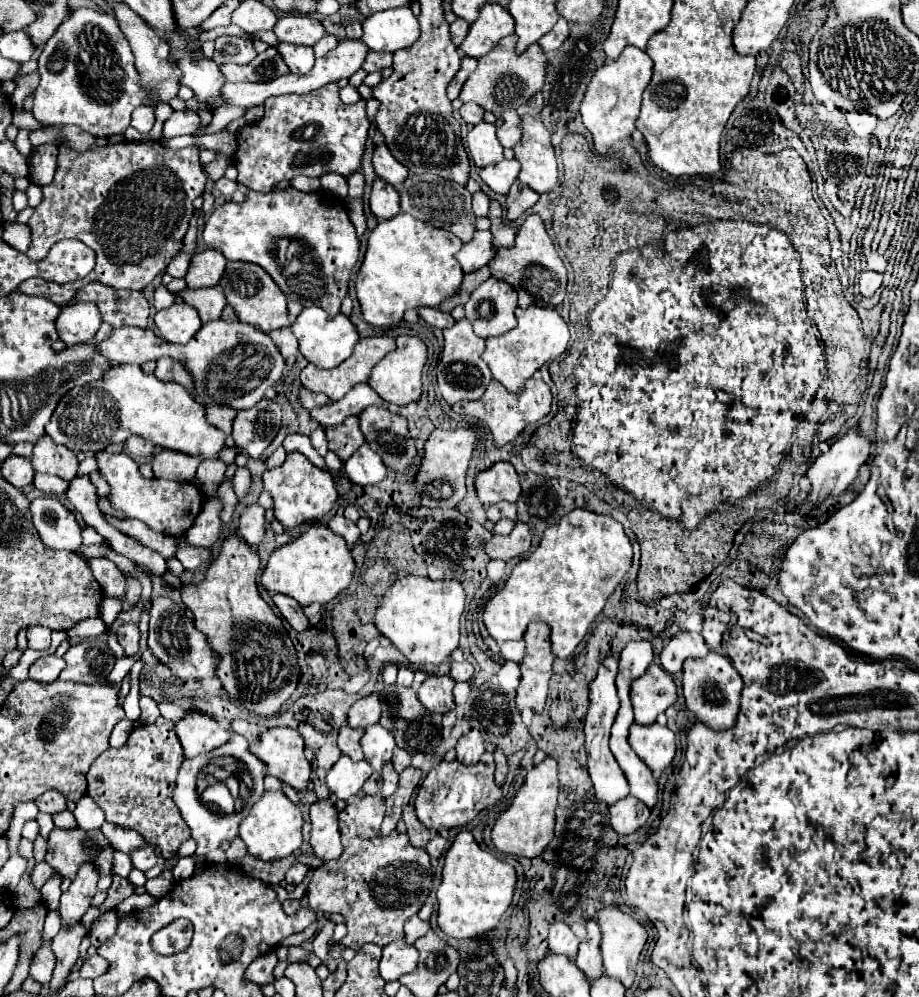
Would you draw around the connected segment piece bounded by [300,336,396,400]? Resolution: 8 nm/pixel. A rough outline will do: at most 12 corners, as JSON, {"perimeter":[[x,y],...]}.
{"perimeter":[[368,336],[332,370],[308,364],[300,382],[330,400],[368,382],[372,366],[396,350],[390,336]]}

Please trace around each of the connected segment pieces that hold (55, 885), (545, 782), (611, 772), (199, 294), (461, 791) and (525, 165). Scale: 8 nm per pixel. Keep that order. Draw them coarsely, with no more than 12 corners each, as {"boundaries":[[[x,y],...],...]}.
{"boundaries":[[[60,876],[48,880],[40,892],[50,910],[58,910]],[[558,764],[528,770],[494,828],[500,852],[536,858],[554,838]],[[614,656],[590,682],[584,716],[588,772],[608,806],[628,796],[628,782],[608,748],[620,708]],[[184,288],[180,296],[202,322],[220,318],[224,294],[212,288]],[[494,758],[436,764],[416,794],[430,830],[462,828],[502,798]],[[522,116],[520,186],[556,186],[556,154],[540,118]]]}

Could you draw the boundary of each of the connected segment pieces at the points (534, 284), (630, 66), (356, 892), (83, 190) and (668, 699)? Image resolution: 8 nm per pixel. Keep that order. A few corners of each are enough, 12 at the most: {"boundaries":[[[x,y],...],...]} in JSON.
{"boundaries":[[[530,214],[490,274],[518,306],[556,308],[566,268],[544,222]],[[626,46],[590,78],[580,104],[594,150],[634,132],[654,64]],[[380,792],[338,814],[342,856],[308,902],[340,946],[386,946],[430,894],[424,848],[382,836]],[[60,144],[26,252],[76,238],[74,284],[144,290],[180,252],[206,174],[198,148]],[[652,662],[630,688],[634,720],[676,702],[674,678]]]}

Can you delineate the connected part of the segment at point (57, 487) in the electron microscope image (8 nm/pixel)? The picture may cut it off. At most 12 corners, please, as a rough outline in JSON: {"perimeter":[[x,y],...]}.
{"perimeter":[[34,474],[34,486],[48,496],[64,496],[68,482]]}

